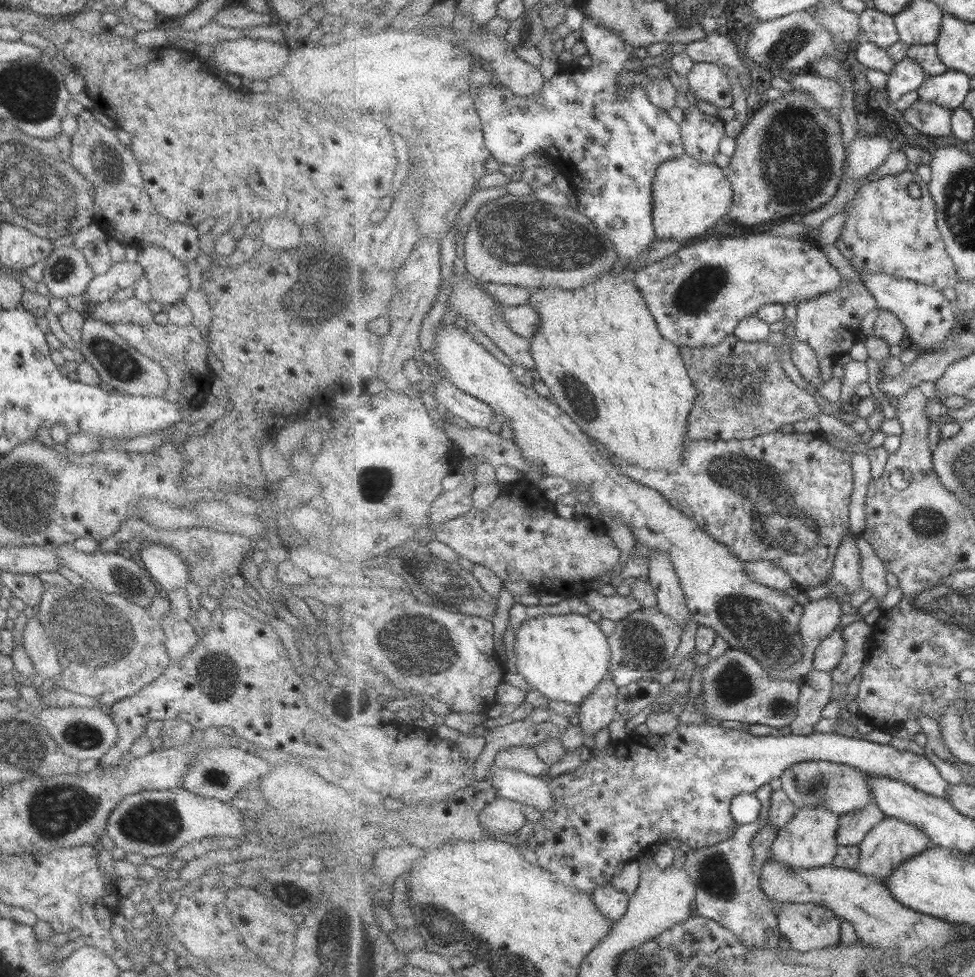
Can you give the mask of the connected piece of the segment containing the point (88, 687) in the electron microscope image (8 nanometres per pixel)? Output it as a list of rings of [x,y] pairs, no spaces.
[[[69,584],[62,588],[45,585],[36,615],[45,634],[56,648],[61,674],[58,686],[69,692],[90,696],[102,706],[111,706],[122,698],[135,695],[143,686],[155,681],[171,661],[164,647],[160,623],[150,617],[147,609],[117,594],[97,591],[90,584],[81,587]]]

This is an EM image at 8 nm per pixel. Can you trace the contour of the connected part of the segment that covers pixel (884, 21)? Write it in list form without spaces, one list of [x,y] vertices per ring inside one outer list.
[[[876,8],[860,14],[860,25],[868,39],[880,48],[889,49],[900,41],[894,16]]]

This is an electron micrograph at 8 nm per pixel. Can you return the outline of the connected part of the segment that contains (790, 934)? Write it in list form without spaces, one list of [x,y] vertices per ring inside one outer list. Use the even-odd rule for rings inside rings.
[[[784,903],[775,909],[782,936],[800,953],[833,946],[841,940],[841,922],[828,906]]]

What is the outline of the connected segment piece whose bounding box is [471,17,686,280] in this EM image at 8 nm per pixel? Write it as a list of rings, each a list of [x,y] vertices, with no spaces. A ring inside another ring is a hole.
[[[585,17],[581,23],[581,40],[584,42],[585,47],[588,50],[588,55],[592,60],[592,64],[588,69],[583,70],[569,70],[569,72],[557,73],[552,79],[546,82],[543,86],[543,100],[537,100],[537,98],[527,98],[516,96],[510,89],[502,86],[501,89],[494,88],[491,84],[492,76],[497,77],[495,71],[491,69],[491,65],[477,61],[473,64],[473,75],[471,75],[471,86],[473,86],[473,96],[475,96],[475,102],[477,112],[482,120],[482,128],[484,131],[484,137],[486,140],[487,148],[492,152],[493,158],[500,161],[502,164],[509,164],[514,168],[519,168],[521,162],[525,160],[525,156],[529,155],[545,155],[547,160],[557,166],[559,172],[565,172],[565,178],[573,185],[574,199],[576,201],[577,210],[583,213],[585,216],[589,216],[594,221],[595,226],[599,228],[601,232],[604,232],[613,244],[615,244],[617,252],[620,254],[620,261],[616,264],[616,268],[613,271],[621,271],[624,276],[627,276],[633,280],[635,272],[639,268],[634,267],[635,258],[639,256],[641,252],[649,248],[649,244],[656,239],[656,232],[654,227],[654,178],[657,175],[658,168],[663,163],[671,159],[679,158],[686,153],[686,148],[682,137],[681,125],[677,124],[673,118],[669,118],[669,112],[655,106],[651,102],[651,98],[647,95],[644,87],[636,84],[635,86],[623,86],[622,73],[625,70],[625,62],[631,60],[633,55],[633,47],[627,44],[624,38],[621,38],[618,34],[608,27],[602,26],[599,22],[589,17]],[[619,89],[627,89],[629,94],[622,98],[619,96]]]

